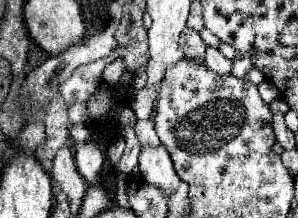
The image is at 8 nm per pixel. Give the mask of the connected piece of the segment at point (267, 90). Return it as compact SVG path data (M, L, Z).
M270 81L260 83L260 85L258 85L258 91L260 91L260 97L264 99L264 103L272 103L274 99L278 99L278 97L280 97L278 89L276 89L276 87L274 87Z

